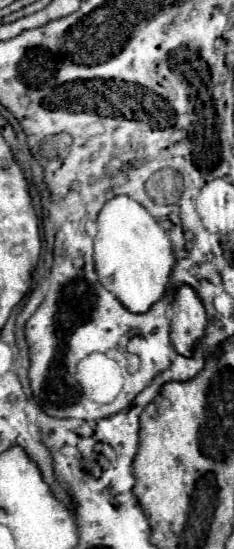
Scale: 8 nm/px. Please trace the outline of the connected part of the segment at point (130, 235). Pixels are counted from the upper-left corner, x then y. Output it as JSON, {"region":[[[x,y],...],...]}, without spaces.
{"region":[[[118,195],[98,213],[98,233],[94,237],[94,263],[100,283],[132,313],[144,313],[156,303],[170,281],[174,267],[172,245],[156,219],[134,199]]]}

